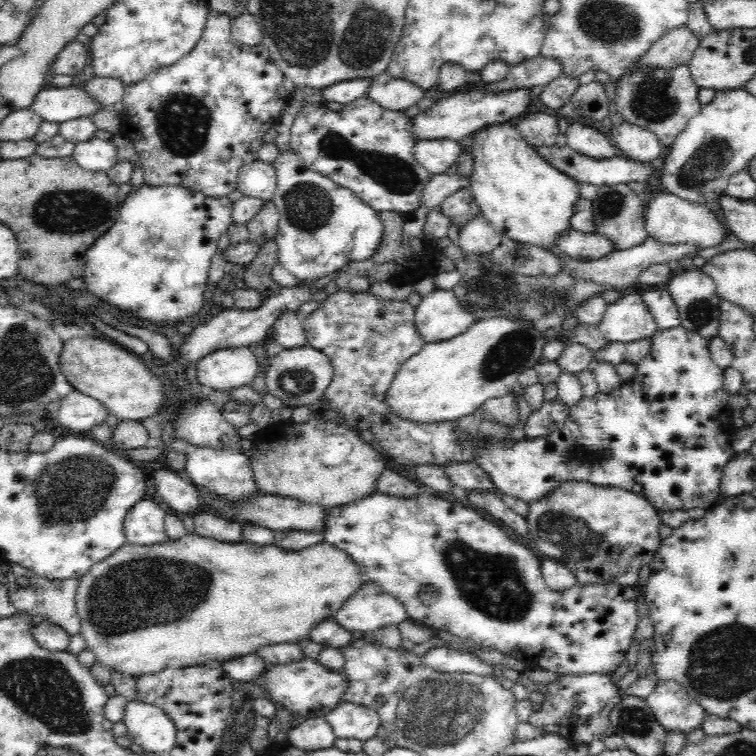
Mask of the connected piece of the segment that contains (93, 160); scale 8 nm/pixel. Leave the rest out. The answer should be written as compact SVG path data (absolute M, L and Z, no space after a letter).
M95 137L86 142L75 144L72 159L87 171L104 171L117 163L116 146L111 140L104 141Z

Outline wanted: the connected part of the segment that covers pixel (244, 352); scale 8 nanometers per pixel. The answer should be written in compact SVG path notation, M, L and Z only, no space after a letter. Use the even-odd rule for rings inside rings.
M226 347L203 356L195 370L199 384L229 396L234 389L255 382L258 362L248 348Z

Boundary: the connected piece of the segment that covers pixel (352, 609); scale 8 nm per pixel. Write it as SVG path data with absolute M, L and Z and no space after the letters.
M366 580L340 607L334 620L351 633L365 633L404 622L408 616L404 605L396 597Z

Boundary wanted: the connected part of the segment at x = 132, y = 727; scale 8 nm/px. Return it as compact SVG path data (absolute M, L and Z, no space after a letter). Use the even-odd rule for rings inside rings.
M127 701L122 722L137 744L148 753L170 752L176 746L176 727L172 719L157 706Z

